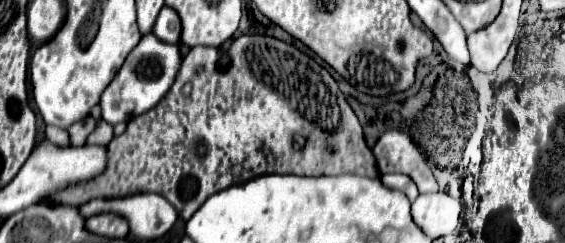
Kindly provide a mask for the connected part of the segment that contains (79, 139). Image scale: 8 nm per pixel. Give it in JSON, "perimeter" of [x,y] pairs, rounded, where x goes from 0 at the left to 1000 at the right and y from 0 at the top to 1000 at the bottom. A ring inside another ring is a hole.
{"perimeter":[[[154,477],[140,502],[133,502],[126,527],[122,527],[122,568],[126,568],[126,601],[147,601],[150,593],[150,568],[172,527],[172,494],[165,477]]]}

